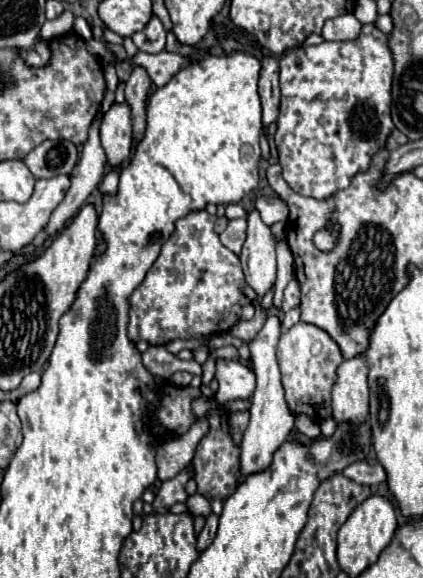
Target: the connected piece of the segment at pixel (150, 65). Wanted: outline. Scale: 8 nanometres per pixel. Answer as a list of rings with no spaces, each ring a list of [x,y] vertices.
[[[160,51],[160,53],[156,53],[156,55],[150,55],[150,53],[136,53],[136,57],[134,57],[134,65],[136,63],[140,63],[146,71],[148,71],[148,75],[150,75],[150,79],[158,85],[158,87],[162,87],[162,85],[166,85],[170,79],[172,79],[172,75],[176,75],[182,67],[188,67],[190,63],[192,63],[192,57],[186,57],[186,55],[178,55],[178,53],[170,53],[170,51]]]

